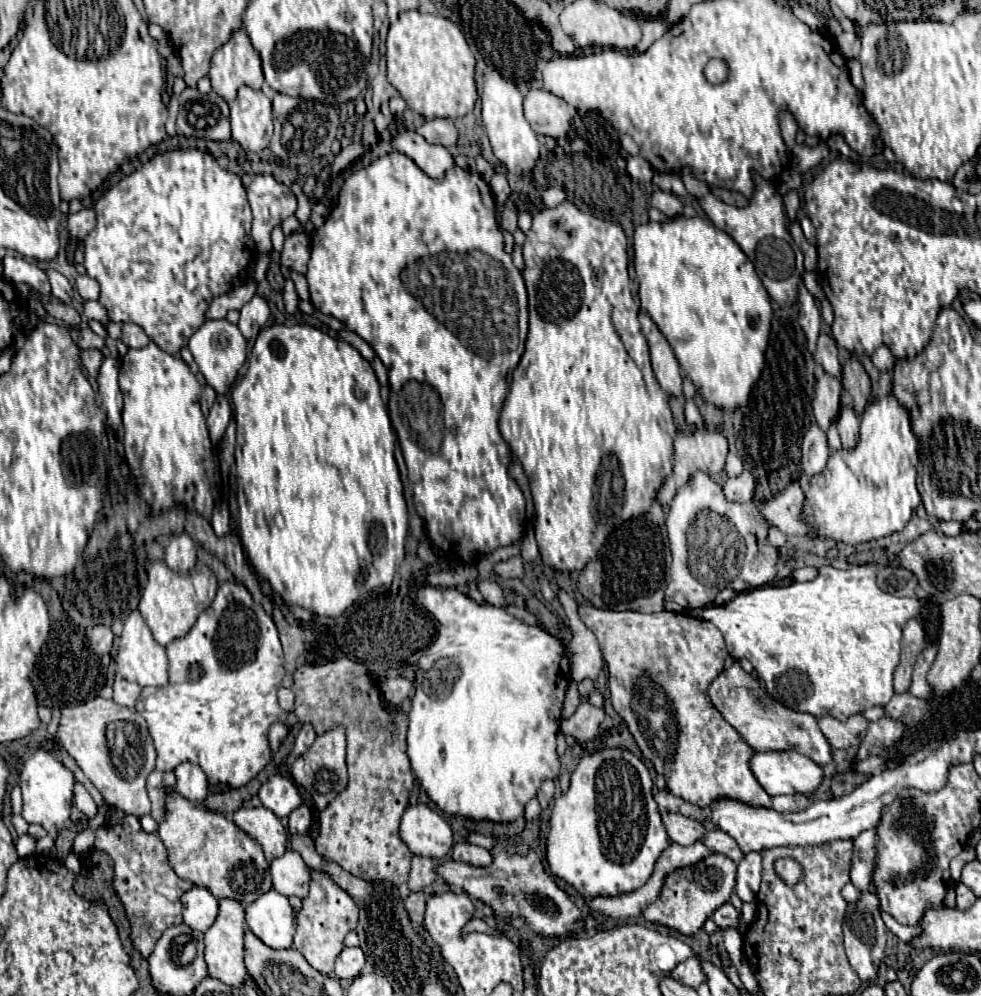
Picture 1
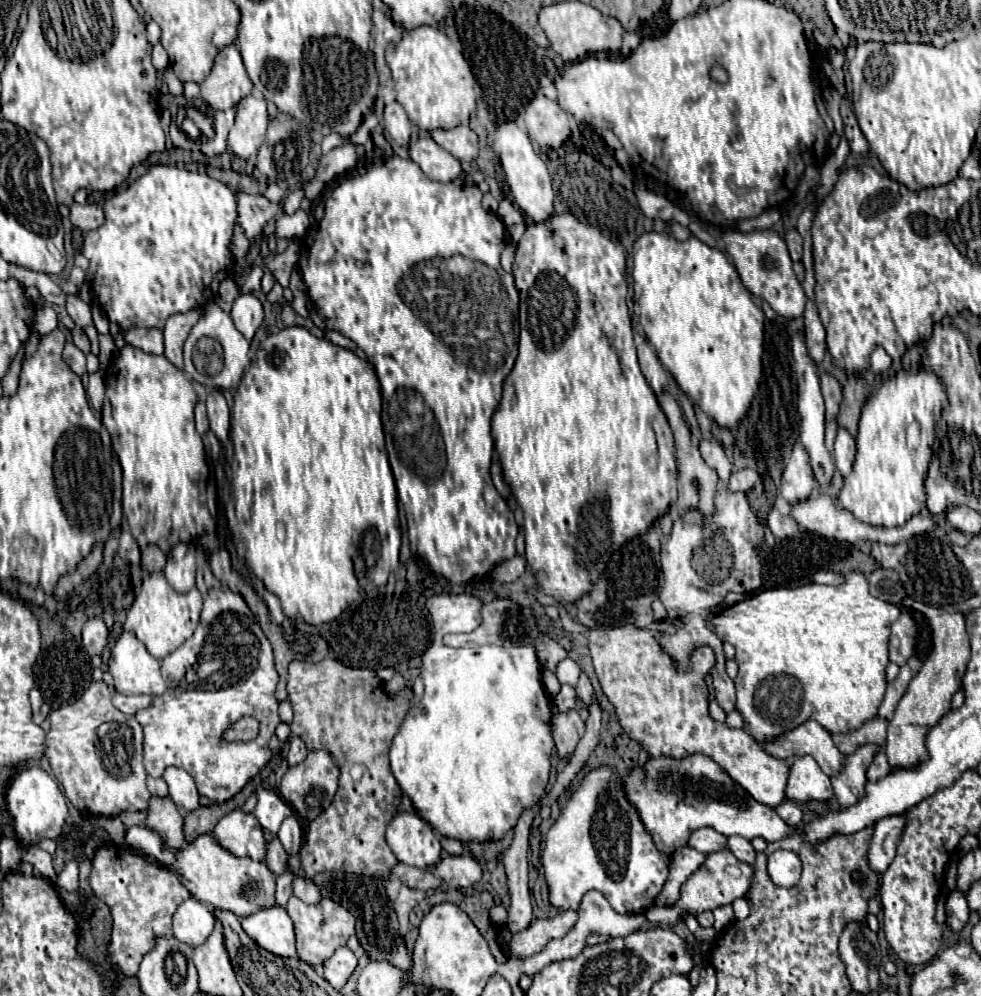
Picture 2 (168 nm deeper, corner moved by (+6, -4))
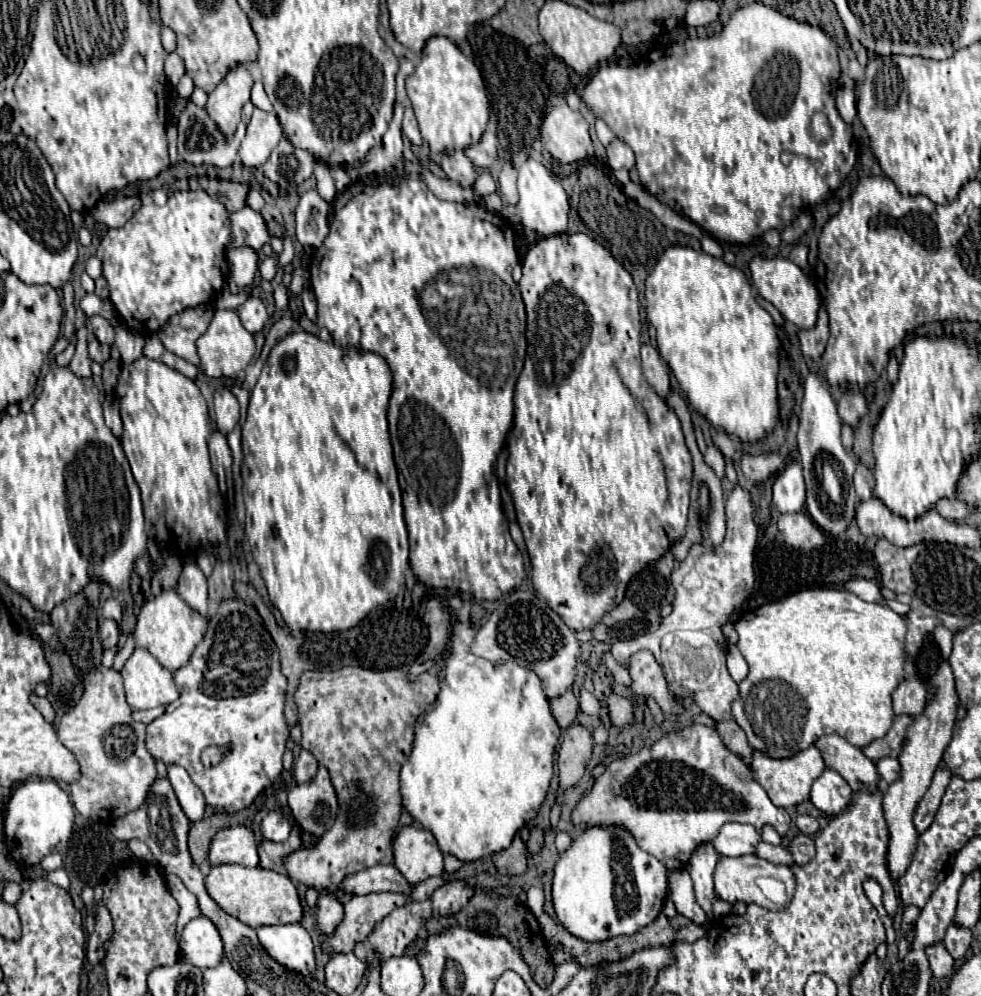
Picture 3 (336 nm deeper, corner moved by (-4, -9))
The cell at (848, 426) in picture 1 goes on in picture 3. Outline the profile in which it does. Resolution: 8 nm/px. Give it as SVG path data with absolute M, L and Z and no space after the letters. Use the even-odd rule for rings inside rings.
M858 463L858 469L854 473L854 489L856 489L856 495L862 501L868 501L868 499L874 497L874 477L872 477L872 471L866 469L862 463Z

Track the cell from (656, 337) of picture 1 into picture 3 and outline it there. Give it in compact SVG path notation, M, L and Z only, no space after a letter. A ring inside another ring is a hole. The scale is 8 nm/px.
M642 345L642 369L644 377L650 383L650 387L660 395L666 397L670 383L668 383L668 371L666 363L658 355L658 351L652 345Z

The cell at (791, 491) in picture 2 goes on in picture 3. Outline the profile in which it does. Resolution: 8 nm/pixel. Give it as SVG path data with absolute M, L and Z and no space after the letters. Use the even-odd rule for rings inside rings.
M790 463L772 485L772 503L780 513L798 513L804 509L806 485L800 463Z

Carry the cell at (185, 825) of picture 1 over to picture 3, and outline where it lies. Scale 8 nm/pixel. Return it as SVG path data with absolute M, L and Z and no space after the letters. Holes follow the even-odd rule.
M216 865L206 877L208 895L232 917L240 919L252 929L262 925L286 925L298 923L304 915L298 891L288 875L280 875L262 867L242 867L242 865Z

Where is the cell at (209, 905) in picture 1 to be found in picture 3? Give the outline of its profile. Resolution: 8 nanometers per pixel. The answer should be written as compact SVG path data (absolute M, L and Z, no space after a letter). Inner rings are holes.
M206 917L192 919L180 937L180 949L184 961L198 969L208 969L220 965L224 957L224 947L216 925Z

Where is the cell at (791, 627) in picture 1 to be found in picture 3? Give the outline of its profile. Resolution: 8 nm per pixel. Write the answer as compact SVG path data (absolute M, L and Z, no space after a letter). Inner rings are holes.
M806 589L806 591L800 591L800 593L794 593L794 595L786 597L782 601L768 603L768 605L756 609L752 617L740 619L734 627L736 627L738 635L740 635L738 649L742 651L742 655L746 657L746 661L750 665L750 673L738 685L742 703L732 703L732 717L740 725L740 729L746 733L748 743L750 743L750 747L754 751L760 751L760 753L764 753L768 757L774 757L774 759L788 759L788 757L792 757L792 753L798 753L798 751L808 749L822 735L838 733L848 743L852 743L852 745L856 745L856 747L862 749L868 743L872 743L874 739L880 739L880 737L884 737L888 733L888 729L892 725L892 719L894 719L890 695L900 685L900 681L904 679L906 623L904 623L904 617L902 615L894 613L892 609L888 609L884 605L866 603L860 597L856 597L852 591L846 591L846 589Z

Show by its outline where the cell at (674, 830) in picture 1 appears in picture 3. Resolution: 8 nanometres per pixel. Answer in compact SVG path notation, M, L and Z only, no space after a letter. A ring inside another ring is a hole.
M726 823L712 845L718 849L720 855L740 857L750 855L756 851L760 843L760 833L754 825L748 823Z

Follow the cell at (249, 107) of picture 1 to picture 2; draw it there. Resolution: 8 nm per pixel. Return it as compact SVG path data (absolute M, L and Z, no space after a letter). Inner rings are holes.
M252 94L242 98L236 104L236 122L228 136L228 146L232 148L232 152L242 160L256 156L258 148L266 140L266 124L266 100Z

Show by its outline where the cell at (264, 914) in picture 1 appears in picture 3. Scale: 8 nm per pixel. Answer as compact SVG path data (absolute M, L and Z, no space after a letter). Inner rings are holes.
M272 925L256 929L260 945L282 967L308 975L316 967L314 943L310 933L300 925Z

